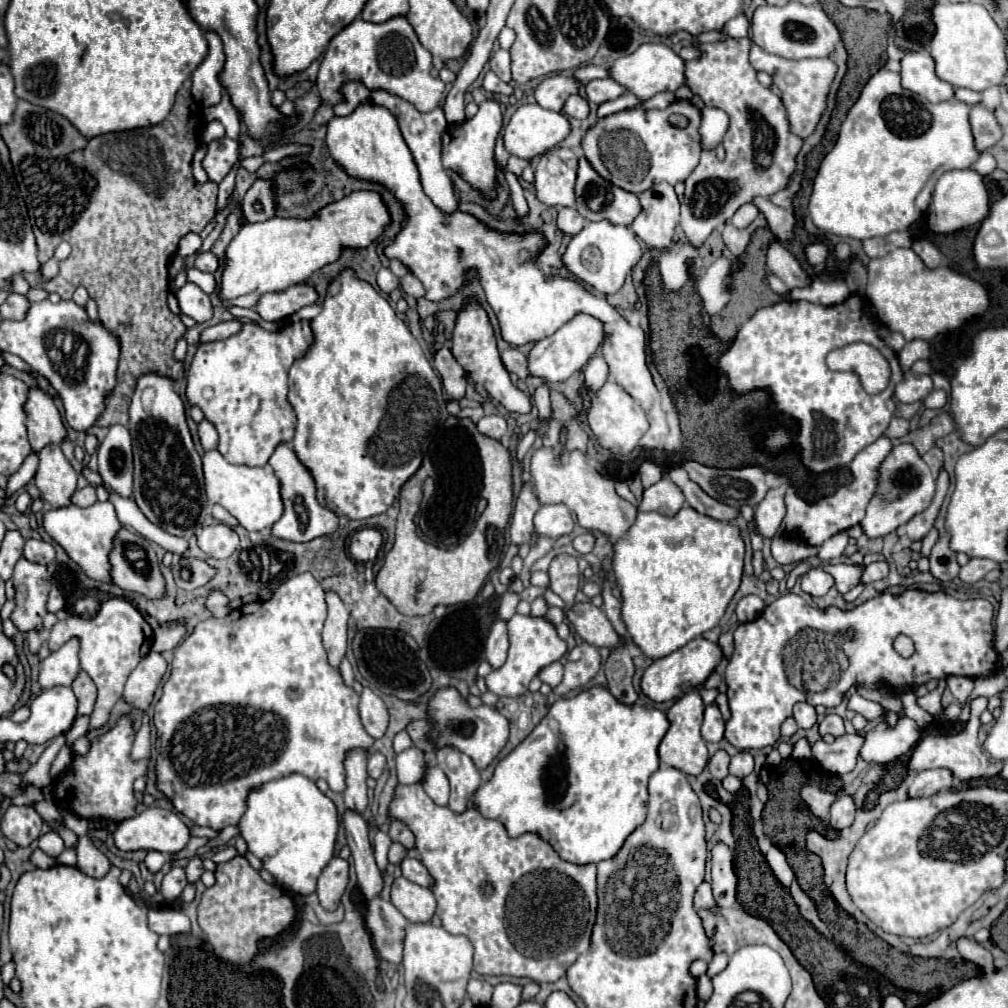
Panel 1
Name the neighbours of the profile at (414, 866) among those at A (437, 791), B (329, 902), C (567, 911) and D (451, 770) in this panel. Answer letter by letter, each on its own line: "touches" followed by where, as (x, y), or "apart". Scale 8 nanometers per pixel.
A: apart
B: apart
C: touches (426, 869)
D: apart

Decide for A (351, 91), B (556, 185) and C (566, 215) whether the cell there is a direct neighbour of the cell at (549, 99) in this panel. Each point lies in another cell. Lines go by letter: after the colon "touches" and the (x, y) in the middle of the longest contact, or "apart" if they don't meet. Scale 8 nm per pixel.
A: apart
B: apart
C: apart

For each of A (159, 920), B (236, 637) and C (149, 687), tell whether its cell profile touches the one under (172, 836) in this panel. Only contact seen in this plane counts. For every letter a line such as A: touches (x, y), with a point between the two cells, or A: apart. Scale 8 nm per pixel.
A: apart
B: touches (178, 812)
C: apart

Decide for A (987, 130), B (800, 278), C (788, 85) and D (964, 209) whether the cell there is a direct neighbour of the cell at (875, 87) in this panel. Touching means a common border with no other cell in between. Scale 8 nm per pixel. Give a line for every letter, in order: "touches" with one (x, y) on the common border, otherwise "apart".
A: touches (973, 140)
B: apart
C: apart
D: touches (957, 168)

